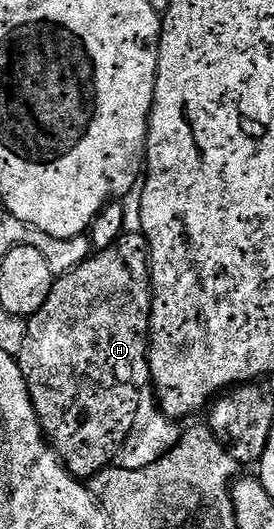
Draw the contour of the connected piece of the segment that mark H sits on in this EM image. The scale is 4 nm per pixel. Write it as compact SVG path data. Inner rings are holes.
M124 232L119 240L112 243L108 249L92 252L85 263L81 263L64 277L56 277L49 291L49 299L27 321L25 343L21 347L17 358L21 367L21 375L27 384L29 399L35 408L37 419L43 428L43 436L47 438L63 466L80 479L96 477L102 469L108 468L120 456L123 445L129 439L134 420L137 419L137 409L151 385L151 368L147 362L149 347L151 346L151 308L153 307L153 291L151 290L151 254L147 247L147 239L142 232Z

